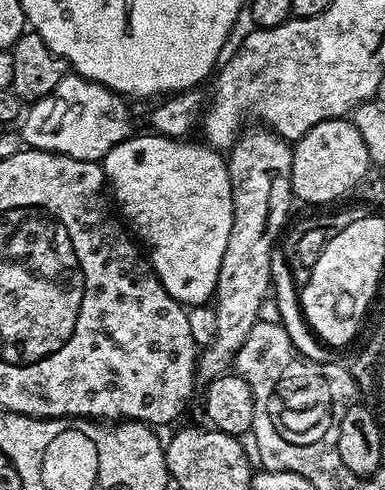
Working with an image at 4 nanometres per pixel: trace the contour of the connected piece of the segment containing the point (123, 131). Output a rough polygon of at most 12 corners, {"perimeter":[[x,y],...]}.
{"perimeter":[[66,73],[23,112],[25,148],[94,163],[132,138],[125,96]]}

